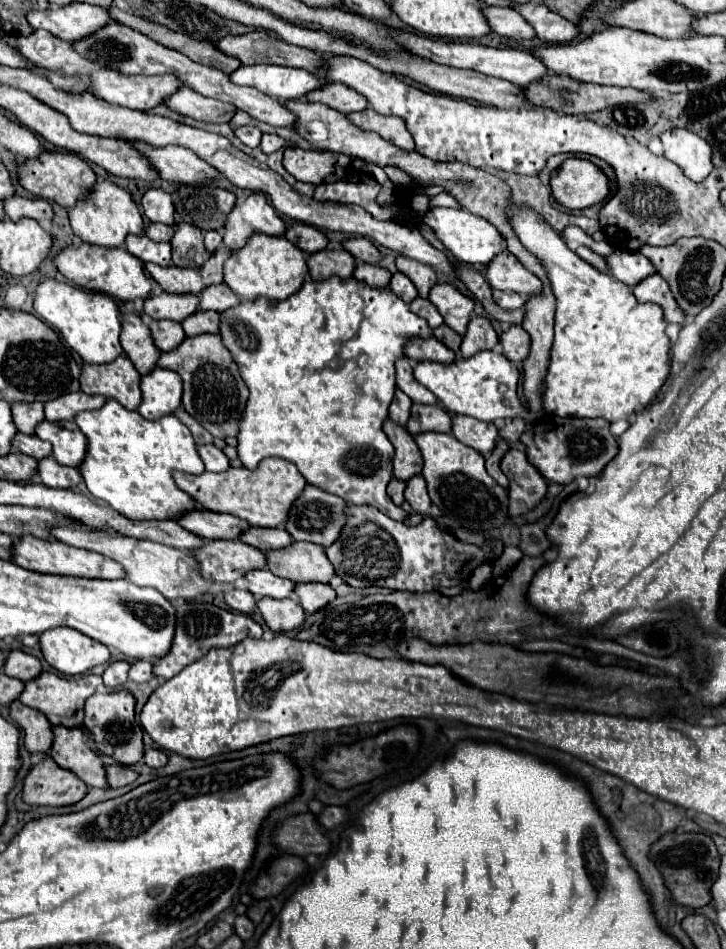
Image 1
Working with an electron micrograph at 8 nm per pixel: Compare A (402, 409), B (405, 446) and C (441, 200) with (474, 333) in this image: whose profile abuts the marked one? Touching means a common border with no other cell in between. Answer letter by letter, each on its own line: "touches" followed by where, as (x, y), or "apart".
A: apart
B: apart
C: apart

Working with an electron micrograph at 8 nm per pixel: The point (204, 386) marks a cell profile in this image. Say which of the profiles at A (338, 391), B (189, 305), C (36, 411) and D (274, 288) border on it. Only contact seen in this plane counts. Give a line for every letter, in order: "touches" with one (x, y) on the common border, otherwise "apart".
A: touches (241, 379)
B: apart
C: apart
D: apart

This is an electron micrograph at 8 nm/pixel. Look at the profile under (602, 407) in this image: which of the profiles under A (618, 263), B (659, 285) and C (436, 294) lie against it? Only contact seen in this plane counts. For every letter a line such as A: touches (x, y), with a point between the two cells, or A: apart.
A: touches (619, 280)
B: touches (651, 303)
C: apart

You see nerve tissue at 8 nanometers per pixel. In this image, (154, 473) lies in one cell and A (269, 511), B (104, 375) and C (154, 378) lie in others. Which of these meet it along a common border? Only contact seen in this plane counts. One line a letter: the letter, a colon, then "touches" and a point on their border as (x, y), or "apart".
A: touches (181, 488)
B: touches (122, 404)
C: touches (154, 419)

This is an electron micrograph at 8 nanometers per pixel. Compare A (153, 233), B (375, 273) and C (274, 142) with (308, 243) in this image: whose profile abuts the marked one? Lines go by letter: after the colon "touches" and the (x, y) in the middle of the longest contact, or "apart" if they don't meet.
A: apart
B: apart
C: apart

